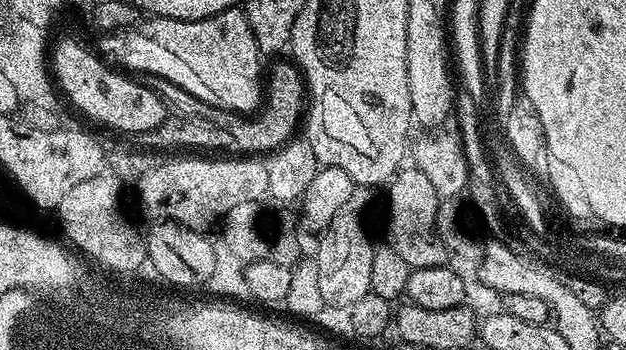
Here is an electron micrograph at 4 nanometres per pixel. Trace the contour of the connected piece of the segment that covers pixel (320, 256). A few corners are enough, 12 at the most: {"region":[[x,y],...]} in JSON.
{"region":[[353,188],[319,238],[325,306],[372,292],[376,245],[364,230],[367,188]]}

